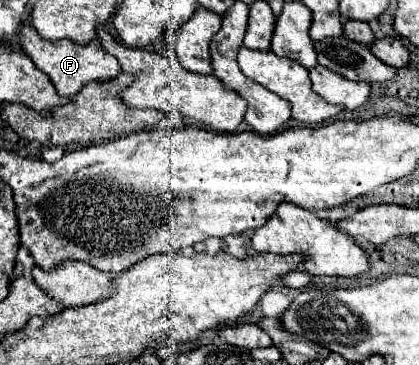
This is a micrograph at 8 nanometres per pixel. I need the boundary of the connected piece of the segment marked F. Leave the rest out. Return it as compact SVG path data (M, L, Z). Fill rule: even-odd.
M26 24L20 30L20 44L22 44L24 52L32 58L36 68L40 68L44 74L50 76L50 80L56 86L56 92L60 96L74 96L88 82L106 82L106 80L112 80L118 74L122 74L120 64L102 48L98 38L94 38L86 46L74 44L70 40L44 40L38 36L34 26Z

